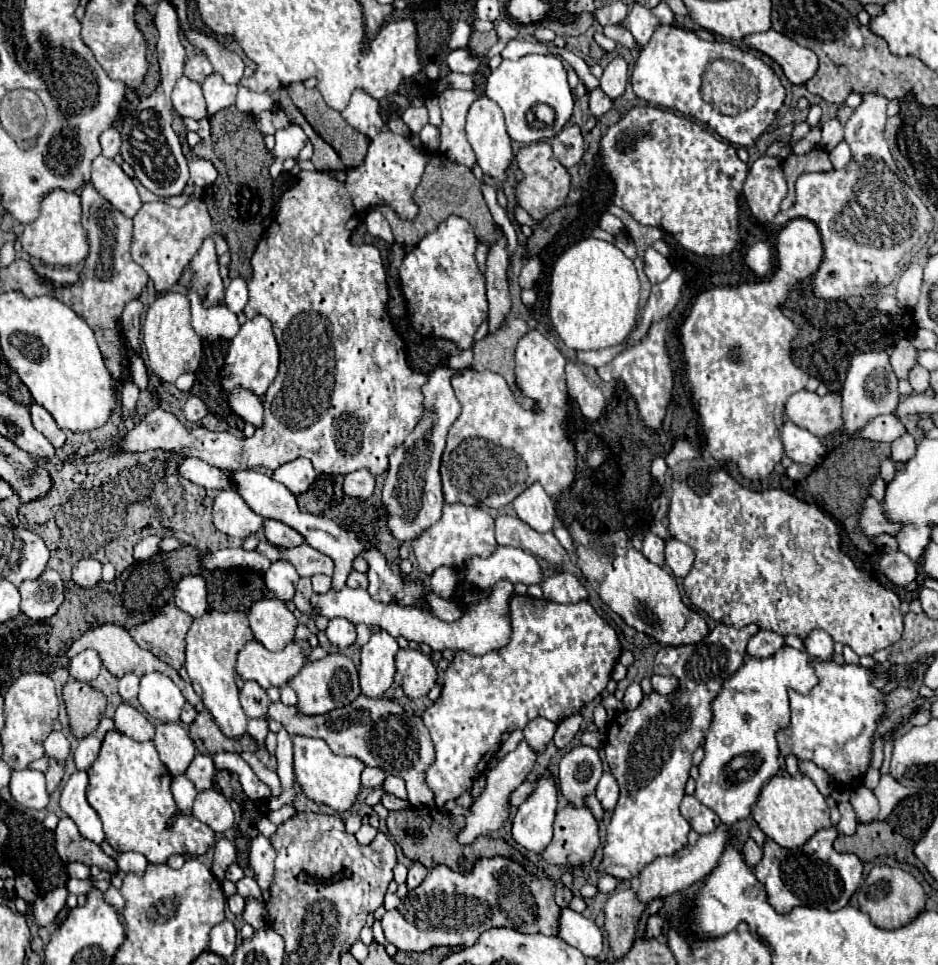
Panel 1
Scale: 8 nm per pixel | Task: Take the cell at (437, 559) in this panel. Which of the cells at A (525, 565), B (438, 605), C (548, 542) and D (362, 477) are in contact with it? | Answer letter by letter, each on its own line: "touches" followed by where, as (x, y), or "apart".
A: touches (479, 557)
B: apart
C: touches (495, 532)
D: apart

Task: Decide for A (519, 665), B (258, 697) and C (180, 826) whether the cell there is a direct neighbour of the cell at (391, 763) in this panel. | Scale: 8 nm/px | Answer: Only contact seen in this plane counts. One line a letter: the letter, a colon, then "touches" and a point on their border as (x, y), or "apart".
A: touches (432, 762)
B: touches (266, 710)
C: apart

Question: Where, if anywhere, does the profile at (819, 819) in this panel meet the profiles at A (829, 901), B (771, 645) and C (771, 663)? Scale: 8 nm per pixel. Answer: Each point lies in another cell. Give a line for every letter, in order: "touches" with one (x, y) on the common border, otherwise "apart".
A: touches (802, 844)
B: apart
C: touches (760, 791)

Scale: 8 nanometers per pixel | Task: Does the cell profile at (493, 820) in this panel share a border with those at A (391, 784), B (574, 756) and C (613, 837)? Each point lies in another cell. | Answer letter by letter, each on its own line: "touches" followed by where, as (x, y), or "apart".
A: apart
B: apart
C: apart

